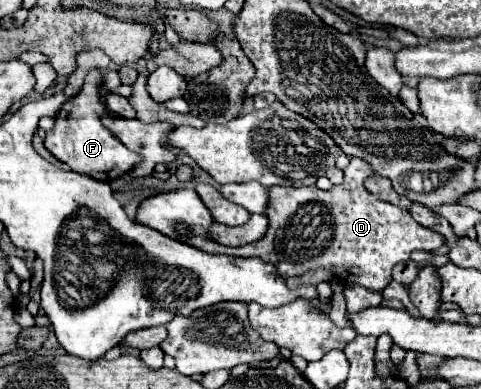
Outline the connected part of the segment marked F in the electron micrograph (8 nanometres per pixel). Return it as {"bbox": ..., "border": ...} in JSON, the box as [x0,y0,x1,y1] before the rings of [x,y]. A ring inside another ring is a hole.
{"bbox":[44,69,140,181],"border":[[[92,69],[86,79],[84,85],[80,89],[80,93],[72,99],[68,99],[60,113],[56,115],[56,125],[52,131],[46,133],[44,145],[46,149],[62,163],[66,163],[72,171],[76,173],[84,173],[90,175],[94,179],[100,181],[112,181],[116,177],[126,175],[128,171],[132,171],[132,167],[136,167],[136,163],[140,163],[140,155],[132,153],[130,149],[126,149],[100,121],[100,117],[106,113],[106,107],[100,99],[100,89],[102,85],[102,73],[98,69]],[[114,169],[114,175],[94,175],[94,173],[110,173]]]}

